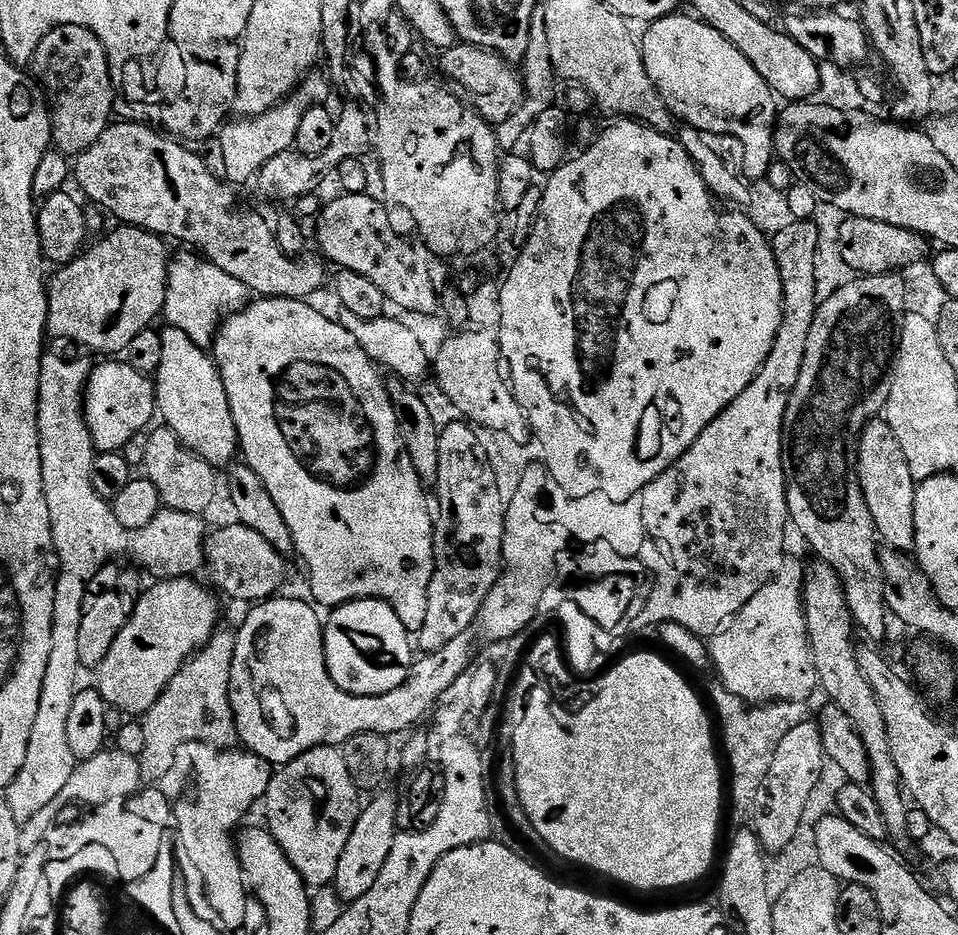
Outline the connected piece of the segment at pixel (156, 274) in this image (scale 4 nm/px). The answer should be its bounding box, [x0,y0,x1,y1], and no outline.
[46,226,170,358]

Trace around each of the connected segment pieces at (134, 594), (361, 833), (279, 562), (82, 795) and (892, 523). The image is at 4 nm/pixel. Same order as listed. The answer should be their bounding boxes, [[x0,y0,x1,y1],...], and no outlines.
[[78,562,142,669],[334,790,397,905],[204,522,285,602],[21,750,142,854],[858,419,917,553]]

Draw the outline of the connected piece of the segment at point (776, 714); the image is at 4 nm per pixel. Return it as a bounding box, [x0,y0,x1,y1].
[714,690,806,810]

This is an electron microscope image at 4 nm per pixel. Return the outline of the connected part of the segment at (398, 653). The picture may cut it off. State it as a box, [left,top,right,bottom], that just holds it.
[323,600,414,696]

